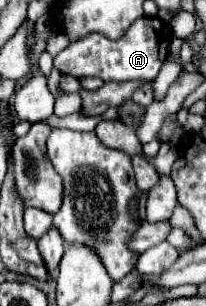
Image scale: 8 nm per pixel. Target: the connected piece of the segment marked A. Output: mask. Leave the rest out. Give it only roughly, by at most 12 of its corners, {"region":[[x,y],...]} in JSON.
{"region":[[158,17],[102,33],[54,57],[60,73],[152,81],[170,47]]}

